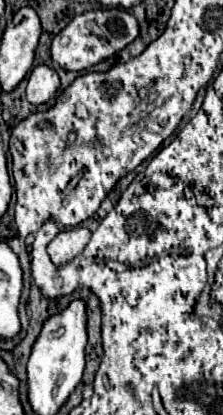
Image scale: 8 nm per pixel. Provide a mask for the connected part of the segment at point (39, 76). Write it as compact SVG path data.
M38 64L28 78L26 98L28 98L30 104L44 104L56 94L58 88L60 88L58 74L52 68Z

